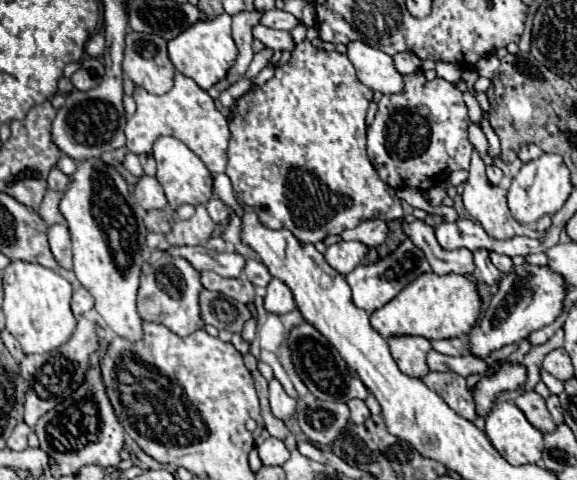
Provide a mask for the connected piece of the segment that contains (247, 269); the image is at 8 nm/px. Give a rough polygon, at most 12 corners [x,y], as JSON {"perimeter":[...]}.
{"perimeter":[[248,260],[244,276],[254,286],[268,286],[270,272],[260,260]]}

